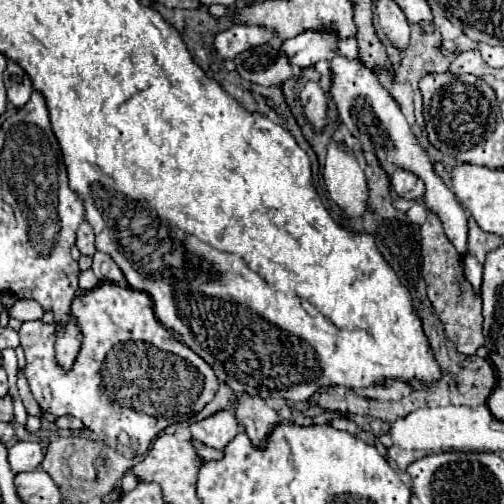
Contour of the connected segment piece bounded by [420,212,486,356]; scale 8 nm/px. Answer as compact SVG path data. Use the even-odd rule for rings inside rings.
M428 212L426 222L420 228L422 236L422 276L426 280L426 292L432 302L434 312L446 328L448 338L456 344L460 354L472 356L480 346L486 344L482 334L482 298L474 292L472 284L464 278L464 262L456 248L444 234L442 222L434 212Z

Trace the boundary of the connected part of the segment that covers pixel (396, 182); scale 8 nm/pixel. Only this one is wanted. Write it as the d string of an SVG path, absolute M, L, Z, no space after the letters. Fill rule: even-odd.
M394 170L394 174L390 176L390 186L394 188L396 196L406 200L420 200L424 196L422 180L406 170Z

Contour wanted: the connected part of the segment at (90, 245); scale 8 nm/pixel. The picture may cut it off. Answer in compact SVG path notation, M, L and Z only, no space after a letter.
M84 220L78 228L78 242L76 242L78 250L84 254L84 256L94 256L96 254L96 246L94 246L94 230L92 226Z

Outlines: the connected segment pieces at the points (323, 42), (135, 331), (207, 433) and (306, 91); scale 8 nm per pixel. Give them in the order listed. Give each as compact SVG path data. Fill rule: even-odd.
M304 32L302 36L284 40L280 52L286 54L294 68L308 68L318 60L330 60L336 52L336 42L330 32Z
M100 284L94 290L80 294L72 302L72 312L84 332L84 344L80 348L78 360L70 372L62 372L54 360L54 324L24 322L20 328L20 342L26 354L26 378L34 398L40 402L44 412L54 416L76 416L86 428L94 432L96 440L110 444L124 456L144 456L152 440L168 426L180 424L182 420L198 414L218 392L218 380L214 370L190 348L186 348L174 332L164 328L154 316L152 300L138 290L122 288L116 284ZM120 434L132 438L132 444L120 444Z
M222 410L206 420L192 424L190 432L192 432L194 440L198 440L210 448L224 450L226 444L238 434L238 422L230 410Z
M306 82L306 86L300 92L300 100L306 118L312 122L312 126L316 126L316 130L320 130L326 124L326 94L320 88L320 84Z

